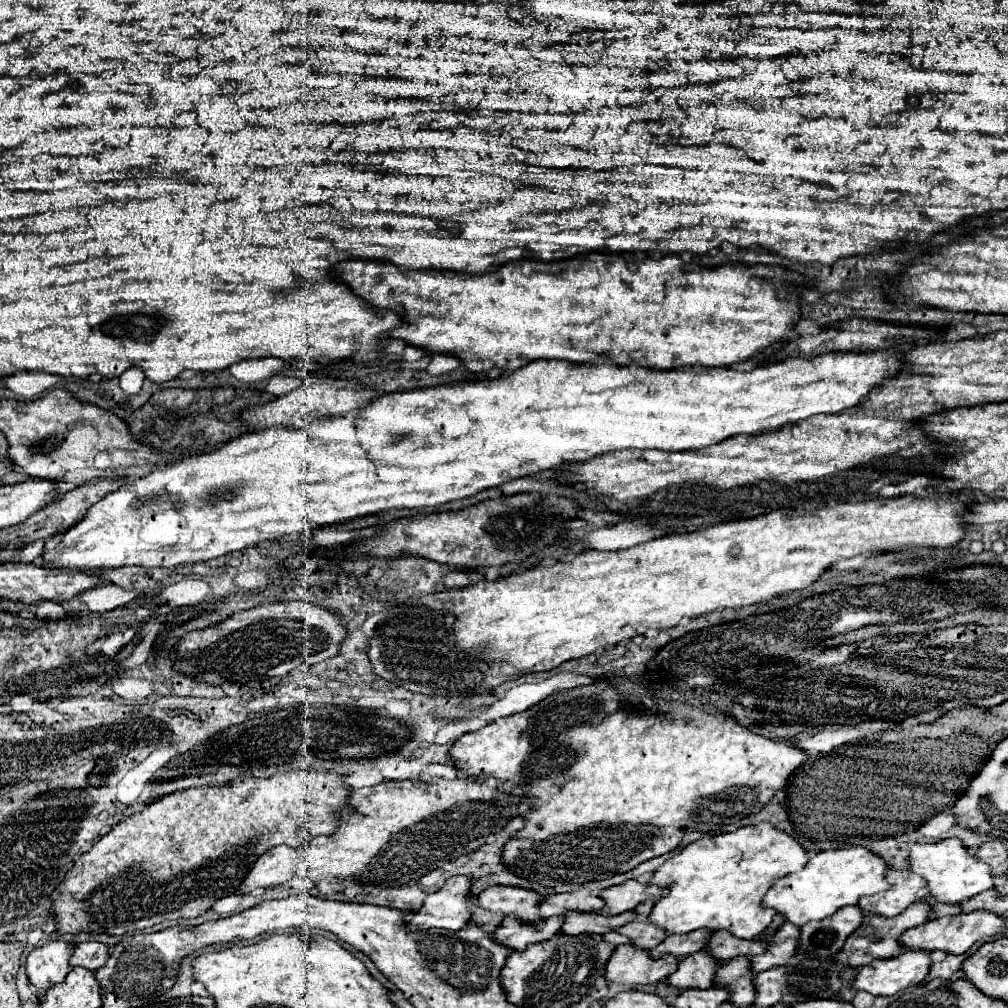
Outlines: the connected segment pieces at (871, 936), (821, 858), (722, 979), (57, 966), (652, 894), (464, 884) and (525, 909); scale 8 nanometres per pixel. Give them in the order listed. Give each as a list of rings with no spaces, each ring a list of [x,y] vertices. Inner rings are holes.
[[[917,901],[915,905],[907,907],[903,913],[895,915],[895,917],[879,917],[879,915],[867,915],[863,925],[851,933],[851,937],[847,937],[845,941],[845,947],[841,949],[839,955],[835,955],[835,961],[841,963],[841,965],[849,965],[849,967],[863,967],[867,963],[871,963],[875,957],[895,957],[899,953],[905,953],[905,947],[901,945],[899,937],[903,935],[903,931],[915,927],[915,925],[921,925],[923,921],[929,919],[931,915],[931,905],[925,903],[925,901]]]
[[[863,845],[821,851],[809,859],[803,871],[777,879],[763,897],[763,905],[773,907],[777,913],[785,915],[789,923],[801,927],[807,921],[831,917],[837,909],[845,905],[857,905],[859,897],[875,895],[889,889],[891,885],[885,879],[887,871],[887,861],[883,861],[883,857],[877,857],[877,853],[871,853],[871,849]]]
[[[733,957],[731,961],[721,963],[715,985],[725,987],[731,991],[731,1003],[749,1007],[755,1001],[755,987],[753,987],[753,969],[747,957]]]
[[[53,939],[43,947],[29,951],[25,959],[29,981],[41,991],[45,991],[49,983],[61,983],[63,977],[71,971],[71,965],[69,965],[71,951],[73,951],[73,945],[61,939]]]
[[[637,879],[625,881],[621,885],[605,889],[599,897],[605,899],[605,907],[601,913],[605,915],[619,915],[623,911],[635,909],[645,899],[659,899],[667,893],[667,889],[659,889],[651,883],[639,883]]]
[[[465,875],[449,877],[447,883],[431,893],[423,907],[411,915],[407,913],[407,927],[417,929],[451,929],[459,931],[471,921],[471,909],[469,909],[469,891],[471,891],[473,879]]]
[[[493,885],[477,897],[477,903],[481,907],[491,911],[501,911],[505,915],[513,915],[527,923],[541,919],[539,901],[541,895],[537,891],[525,887],[511,887],[511,885]]]

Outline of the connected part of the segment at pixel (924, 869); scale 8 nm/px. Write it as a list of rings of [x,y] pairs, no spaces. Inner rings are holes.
[[[957,837],[941,839],[937,843],[915,843],[911,847],[909,859],[911,859],[909,869],[927,879],[929,895],[933,895],[937,901],[963,903],[973,895],[993,887],[995,877],[991,873],[991,867],[985,861],[979,861],[975,855],[971,855],[963,841]]]

